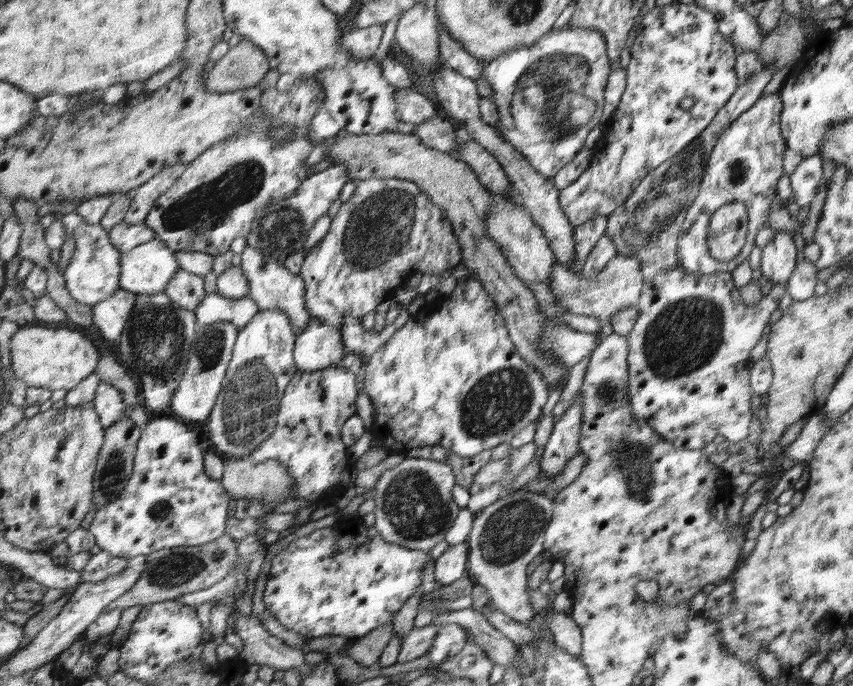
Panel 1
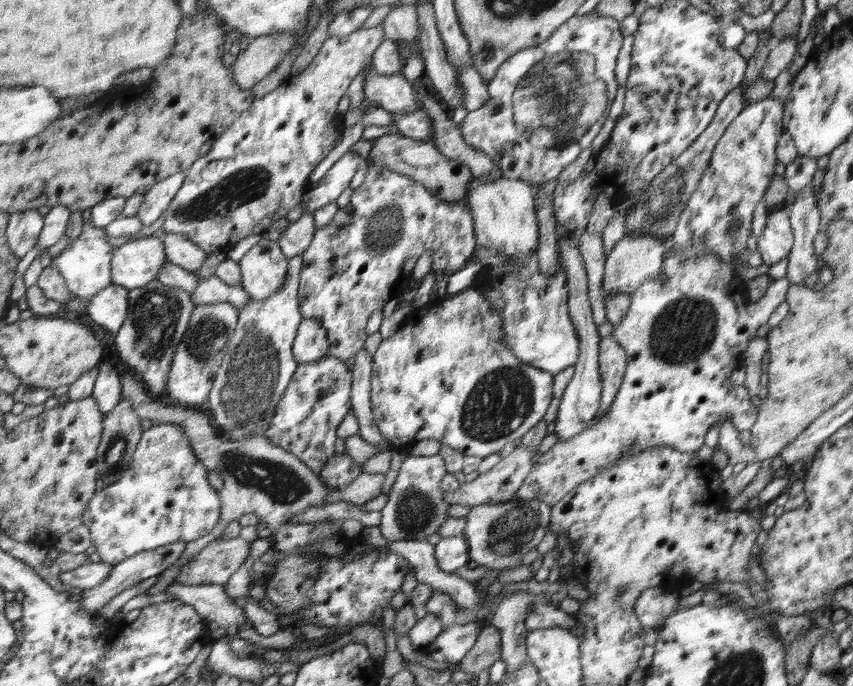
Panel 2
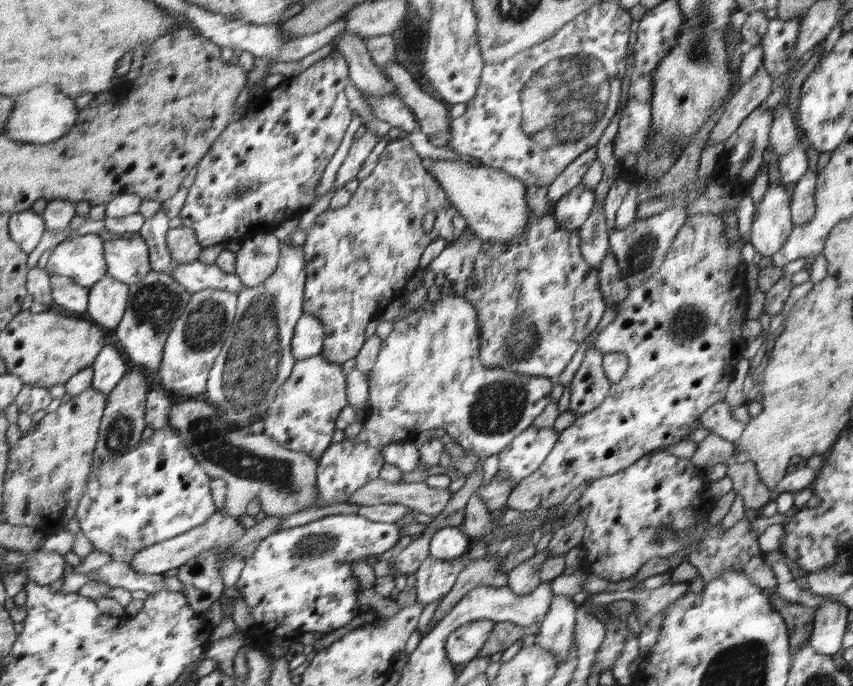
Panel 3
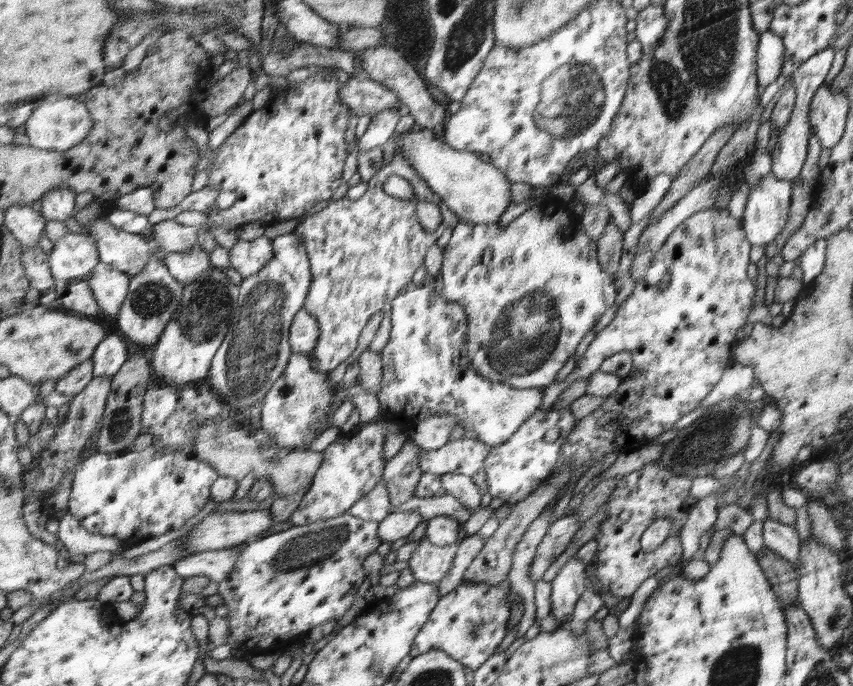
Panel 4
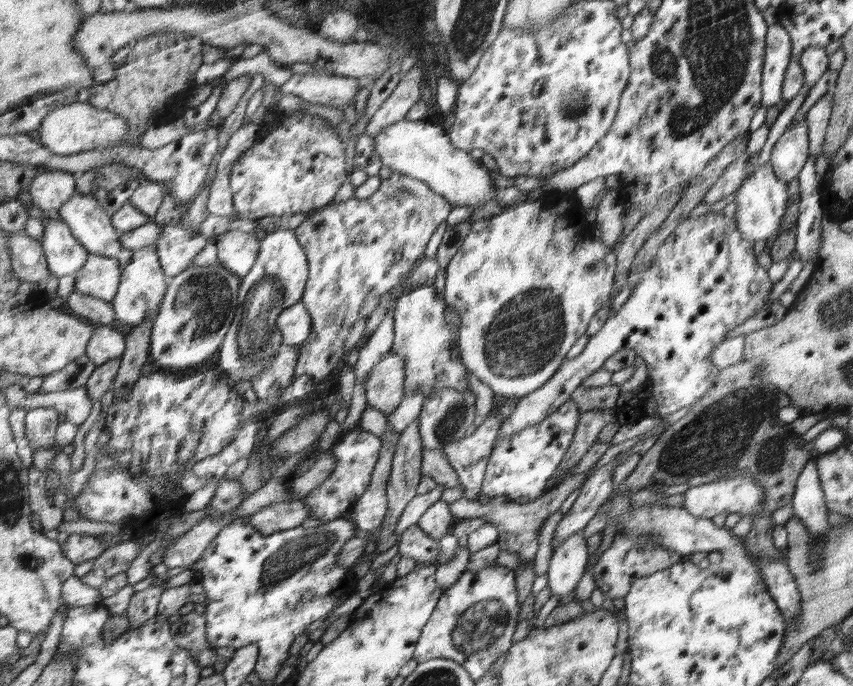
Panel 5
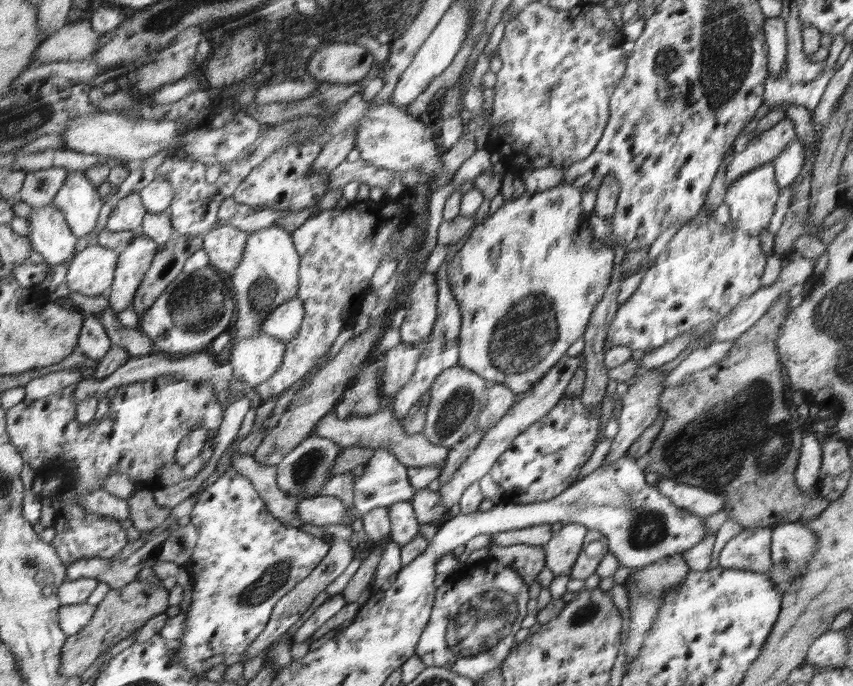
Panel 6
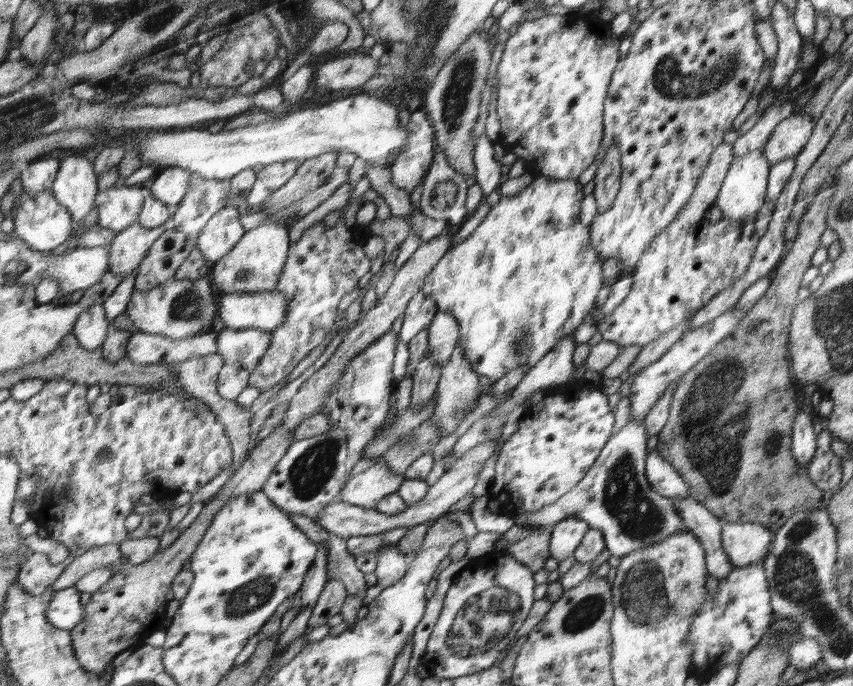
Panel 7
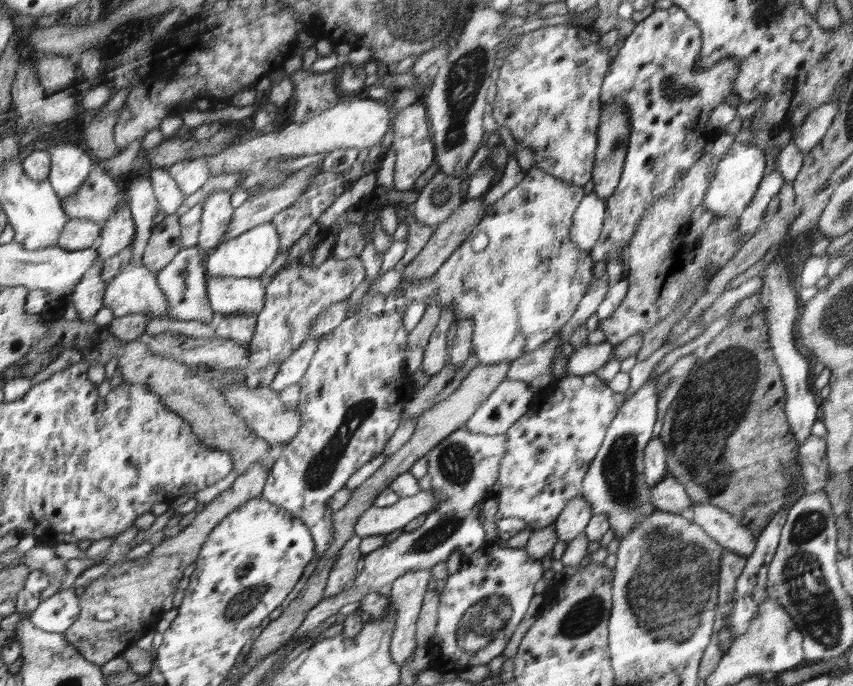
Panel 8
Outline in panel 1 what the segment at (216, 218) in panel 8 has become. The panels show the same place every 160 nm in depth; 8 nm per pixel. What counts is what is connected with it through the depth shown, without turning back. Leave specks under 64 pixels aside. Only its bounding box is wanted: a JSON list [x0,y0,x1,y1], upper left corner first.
[240,246,312,336]

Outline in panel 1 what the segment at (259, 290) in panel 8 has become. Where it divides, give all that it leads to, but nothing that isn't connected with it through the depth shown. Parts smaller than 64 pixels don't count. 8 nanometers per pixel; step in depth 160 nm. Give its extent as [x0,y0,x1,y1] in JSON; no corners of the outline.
[294,317,346,371]

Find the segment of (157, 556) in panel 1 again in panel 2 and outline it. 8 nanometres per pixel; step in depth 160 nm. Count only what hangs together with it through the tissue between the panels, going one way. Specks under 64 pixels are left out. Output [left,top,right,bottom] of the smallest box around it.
[174,537,252,585]

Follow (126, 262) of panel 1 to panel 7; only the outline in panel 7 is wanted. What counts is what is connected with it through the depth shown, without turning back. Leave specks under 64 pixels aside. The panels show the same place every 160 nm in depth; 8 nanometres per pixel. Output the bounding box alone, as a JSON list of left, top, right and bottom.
[53,156,96,220]

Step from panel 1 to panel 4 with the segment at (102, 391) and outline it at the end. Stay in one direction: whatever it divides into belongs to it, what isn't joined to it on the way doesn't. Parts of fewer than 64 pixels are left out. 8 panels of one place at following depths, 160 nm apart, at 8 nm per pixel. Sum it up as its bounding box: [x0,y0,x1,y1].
[95,334,131,378]

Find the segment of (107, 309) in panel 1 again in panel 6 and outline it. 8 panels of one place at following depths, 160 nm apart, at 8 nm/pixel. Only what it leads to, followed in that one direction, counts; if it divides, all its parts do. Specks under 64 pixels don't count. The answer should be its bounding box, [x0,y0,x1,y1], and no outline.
[68,244,124,296]

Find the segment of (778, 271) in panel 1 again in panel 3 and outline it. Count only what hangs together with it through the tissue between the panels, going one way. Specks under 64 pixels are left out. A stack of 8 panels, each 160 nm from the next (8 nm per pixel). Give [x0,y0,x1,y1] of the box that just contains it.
[750,183,792,257]

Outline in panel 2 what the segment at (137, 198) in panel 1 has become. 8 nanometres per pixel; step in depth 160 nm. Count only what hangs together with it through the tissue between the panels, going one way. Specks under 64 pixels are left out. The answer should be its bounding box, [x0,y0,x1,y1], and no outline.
[107,172,185,248]

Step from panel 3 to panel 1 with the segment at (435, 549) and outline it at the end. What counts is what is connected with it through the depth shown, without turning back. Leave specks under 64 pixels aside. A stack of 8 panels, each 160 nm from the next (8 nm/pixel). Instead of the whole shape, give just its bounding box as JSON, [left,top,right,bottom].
[435,541,470,587]

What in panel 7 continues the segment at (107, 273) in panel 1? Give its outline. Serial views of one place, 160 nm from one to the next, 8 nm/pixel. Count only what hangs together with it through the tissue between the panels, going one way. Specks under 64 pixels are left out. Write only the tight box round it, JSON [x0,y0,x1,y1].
[14,189,75,251]

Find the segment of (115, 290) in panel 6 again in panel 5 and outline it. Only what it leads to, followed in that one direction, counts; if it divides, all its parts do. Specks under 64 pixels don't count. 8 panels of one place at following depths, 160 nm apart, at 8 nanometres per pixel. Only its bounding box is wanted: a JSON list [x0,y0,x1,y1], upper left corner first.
[111,244,169,329]

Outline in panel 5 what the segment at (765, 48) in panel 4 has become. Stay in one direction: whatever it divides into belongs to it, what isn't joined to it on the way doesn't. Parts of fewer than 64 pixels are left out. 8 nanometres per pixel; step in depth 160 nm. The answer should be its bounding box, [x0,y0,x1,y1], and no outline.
[763,23,791,108]

